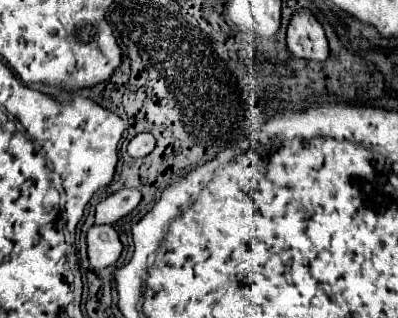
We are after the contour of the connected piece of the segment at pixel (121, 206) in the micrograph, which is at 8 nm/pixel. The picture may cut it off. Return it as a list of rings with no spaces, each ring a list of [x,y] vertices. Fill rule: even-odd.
[[[122,188],[110,194],[96,206],[96,224],[114,224],[128,216],[142,200],[142,194],[134,188]]]

